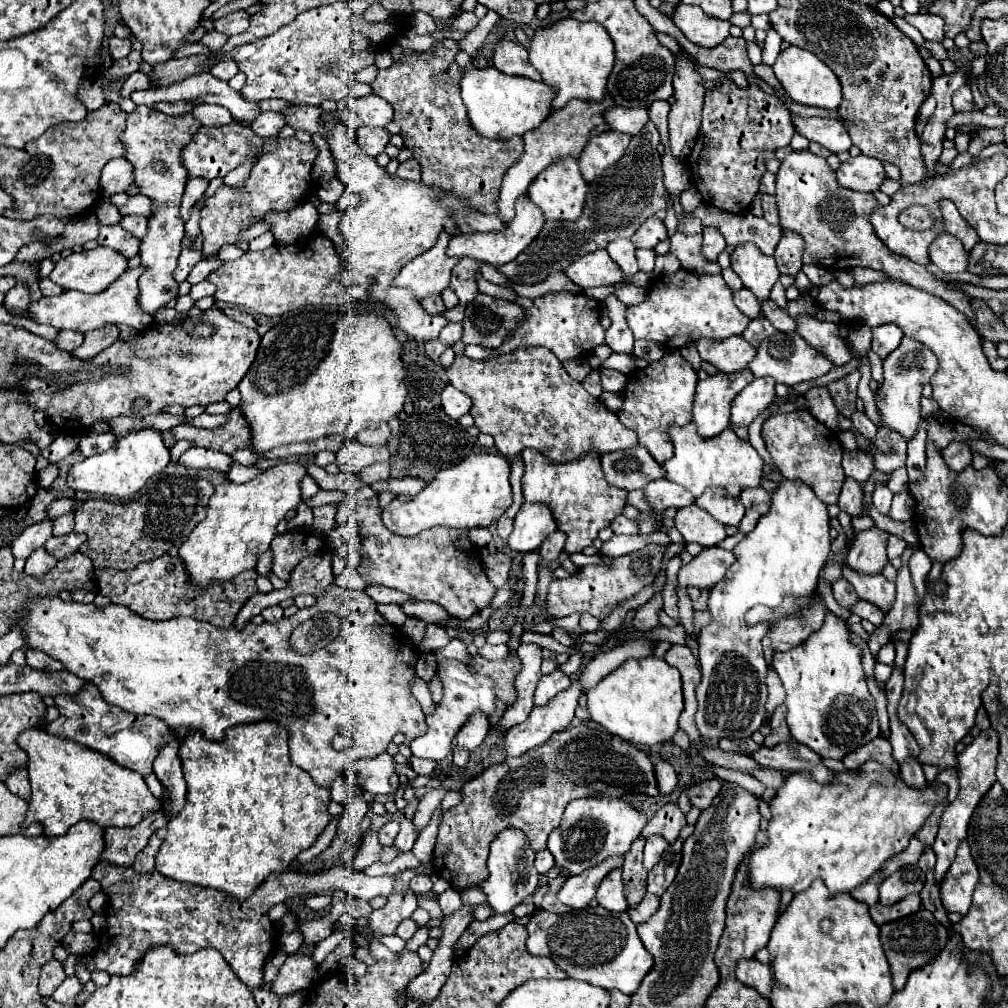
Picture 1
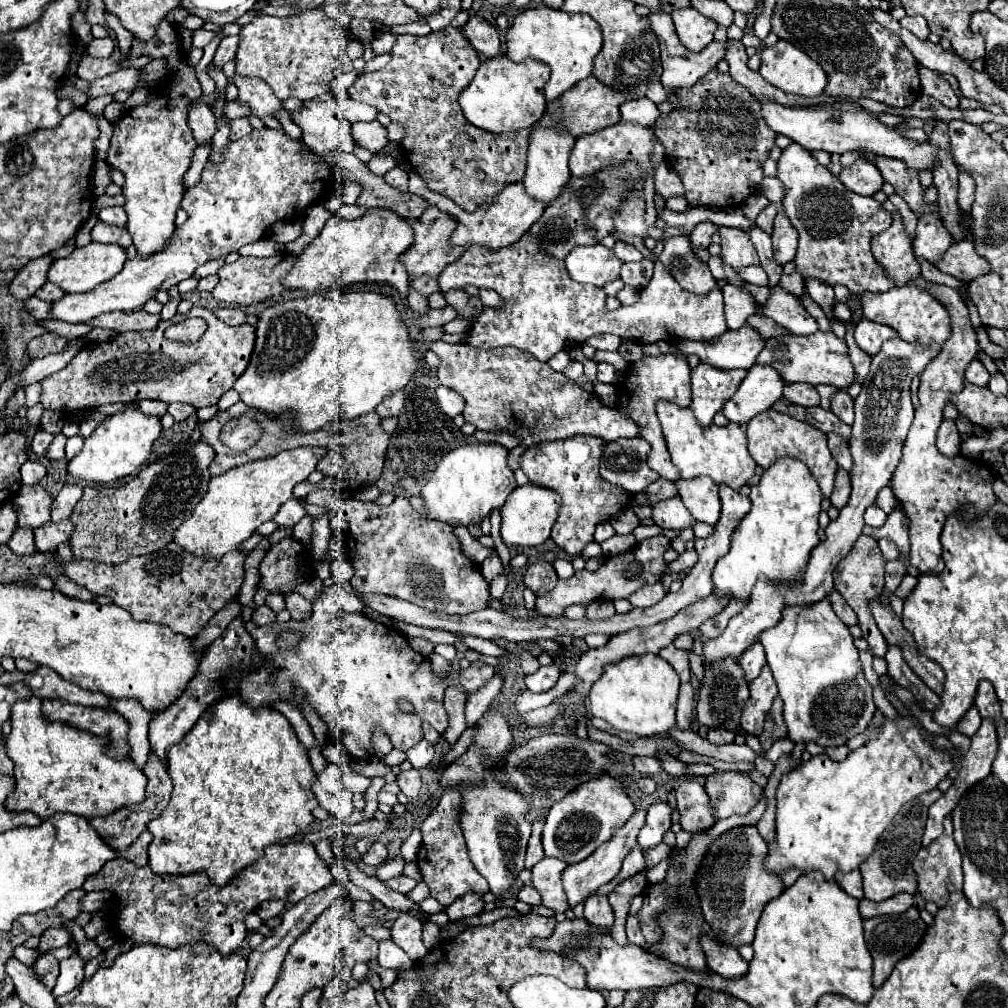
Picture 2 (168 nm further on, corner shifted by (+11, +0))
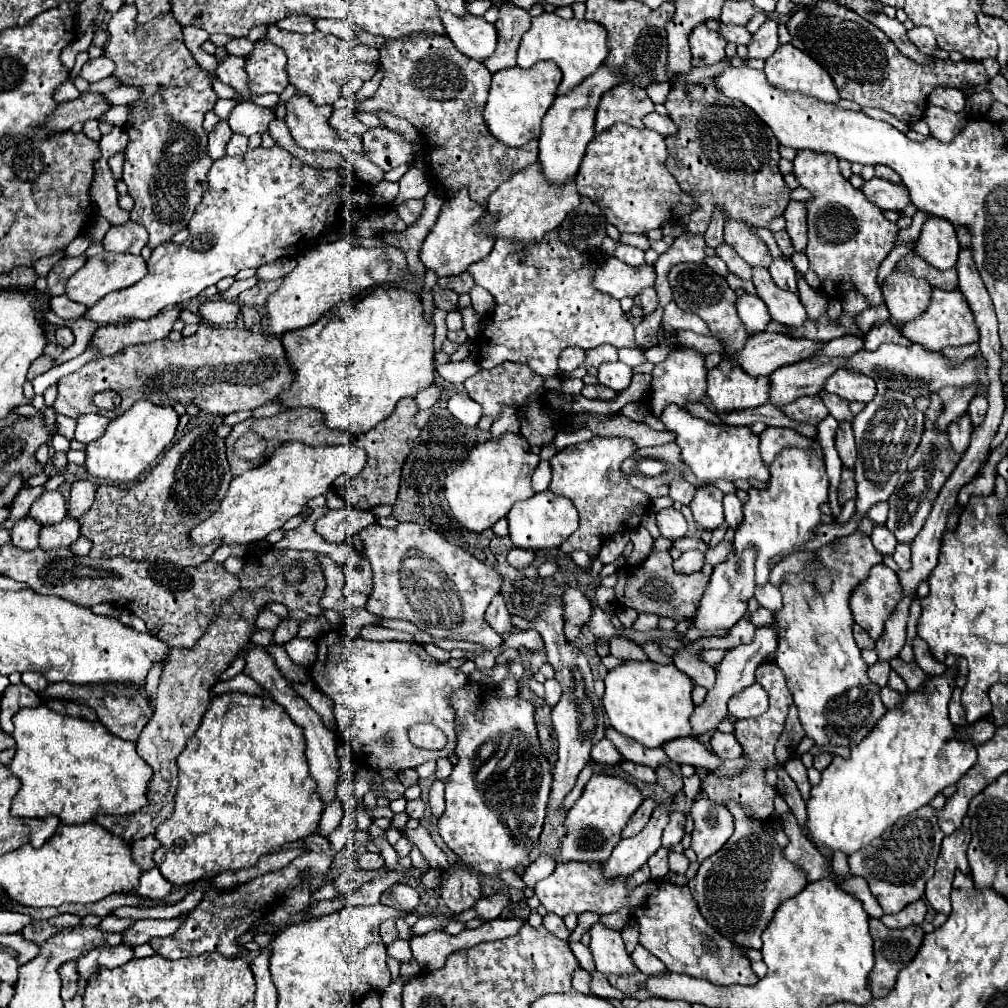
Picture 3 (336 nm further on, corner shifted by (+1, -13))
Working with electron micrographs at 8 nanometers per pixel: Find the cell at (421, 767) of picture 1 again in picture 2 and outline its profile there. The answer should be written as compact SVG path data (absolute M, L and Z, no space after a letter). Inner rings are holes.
M410 769L410 771L402 771L398 777L396 777L396 783L400 785L400 791L408 797L408 799L414 799L420 791L420 773L418 769Z

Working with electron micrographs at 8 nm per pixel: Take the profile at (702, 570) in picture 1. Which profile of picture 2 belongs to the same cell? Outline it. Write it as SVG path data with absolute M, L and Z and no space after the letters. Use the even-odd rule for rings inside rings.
M656 581L654 585L646 585L642 589L638 589L636 593L630 595L630 603L634 607L652 607L654 603L658 603L660 599L664 599L664 585L662 581Z

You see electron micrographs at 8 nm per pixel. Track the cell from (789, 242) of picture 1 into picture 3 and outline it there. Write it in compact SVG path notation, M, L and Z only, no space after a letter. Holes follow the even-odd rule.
M792 200L784 212L786 232L790 234L796 252L806 250L806 202Z

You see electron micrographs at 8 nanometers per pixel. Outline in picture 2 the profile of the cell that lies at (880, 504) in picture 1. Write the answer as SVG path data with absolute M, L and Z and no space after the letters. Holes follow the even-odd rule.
M870 505L870 507L866 509L866 513L864 513L864 521L866 521L866 525L870 525L870 527L882 527L884 521L886 521L886 513L884 513L878 505Z

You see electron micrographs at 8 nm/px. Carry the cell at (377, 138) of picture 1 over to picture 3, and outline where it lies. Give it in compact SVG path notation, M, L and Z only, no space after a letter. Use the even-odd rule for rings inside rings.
M384 126L368 128L362 134L362 146L366 156L380 166L384 172L408 164L414 158L414 146L410 140L406 140L402 134L388 130Z

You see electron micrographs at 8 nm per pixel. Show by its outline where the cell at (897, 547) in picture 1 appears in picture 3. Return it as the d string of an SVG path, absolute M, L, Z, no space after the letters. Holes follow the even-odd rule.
M896 544L894 560L900 566L900 570L910 570L910 566L912 566L912 562L910 562L910 544Z

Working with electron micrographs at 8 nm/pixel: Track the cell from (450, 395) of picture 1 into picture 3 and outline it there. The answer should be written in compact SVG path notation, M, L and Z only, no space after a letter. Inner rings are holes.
M456 394L448 400L448 410L466 426L476 426L482 418L482 406L474 402L470 396Z

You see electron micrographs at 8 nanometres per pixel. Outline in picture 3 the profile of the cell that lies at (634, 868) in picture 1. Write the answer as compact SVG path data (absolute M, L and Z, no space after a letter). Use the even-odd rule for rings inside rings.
M636 972L634 976L608 976L608 982L618 988L622 994L626 996L634 996L636 990L640 990L646 982L646 976L642 976L642 972Z

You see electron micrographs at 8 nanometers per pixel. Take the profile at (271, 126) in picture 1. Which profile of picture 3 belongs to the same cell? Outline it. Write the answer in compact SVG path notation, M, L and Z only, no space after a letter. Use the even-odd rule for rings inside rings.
M232 134L228 146L226 146L226 154L228 156L238 156L238 154L244 154L248 150L248 138L246 136L238 136L238 134Z

